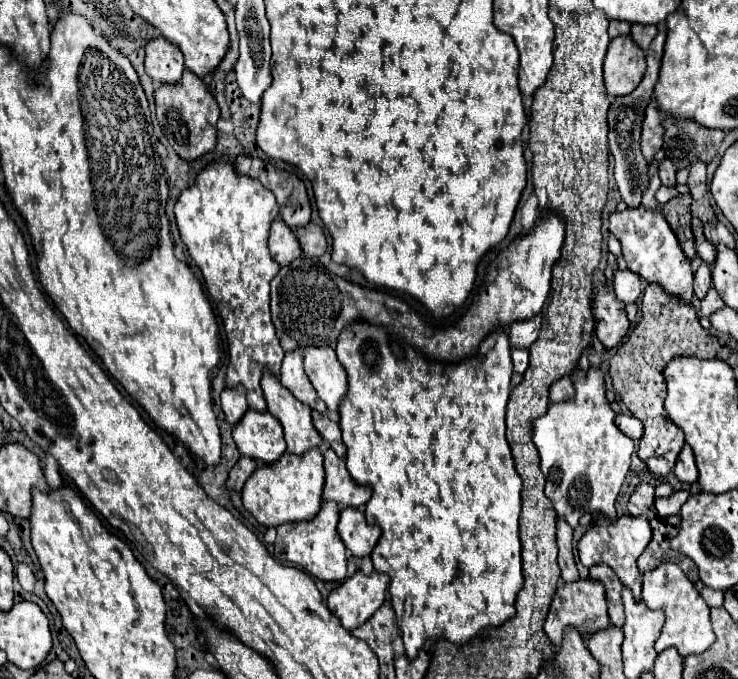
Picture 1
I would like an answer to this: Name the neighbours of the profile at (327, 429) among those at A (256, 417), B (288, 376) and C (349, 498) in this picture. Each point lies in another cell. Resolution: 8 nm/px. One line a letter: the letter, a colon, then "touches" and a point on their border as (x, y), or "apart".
A: apart
B: touches (318, 411)
C: touches (335, 452)

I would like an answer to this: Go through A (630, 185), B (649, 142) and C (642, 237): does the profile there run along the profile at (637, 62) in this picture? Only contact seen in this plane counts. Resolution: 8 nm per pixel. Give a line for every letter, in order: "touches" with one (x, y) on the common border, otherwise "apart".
A: touches (639, 82)
B: apart
C: apart

